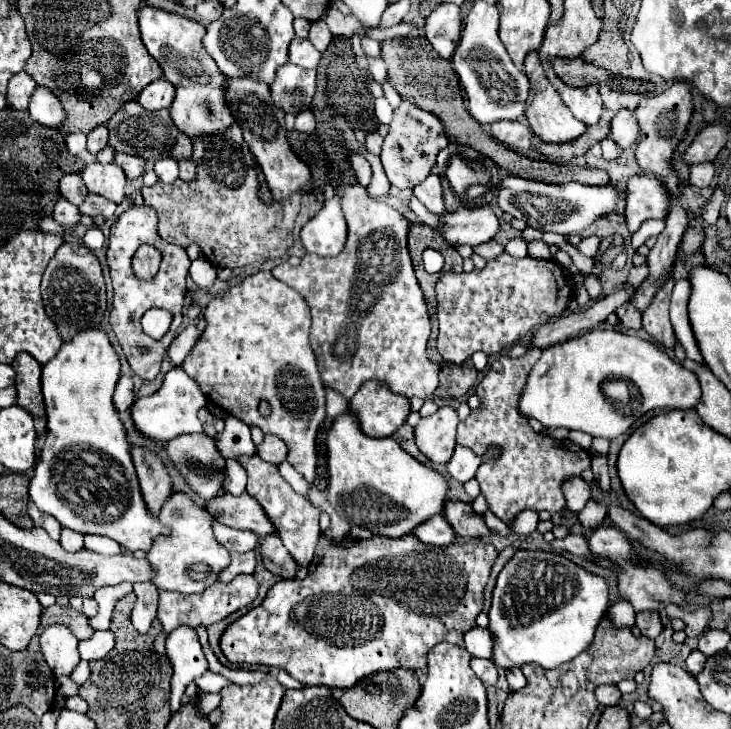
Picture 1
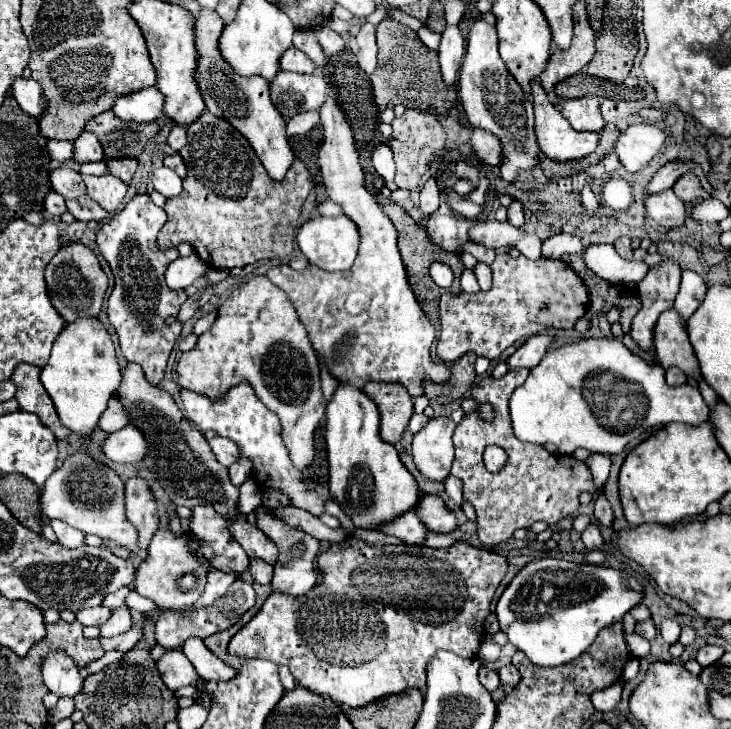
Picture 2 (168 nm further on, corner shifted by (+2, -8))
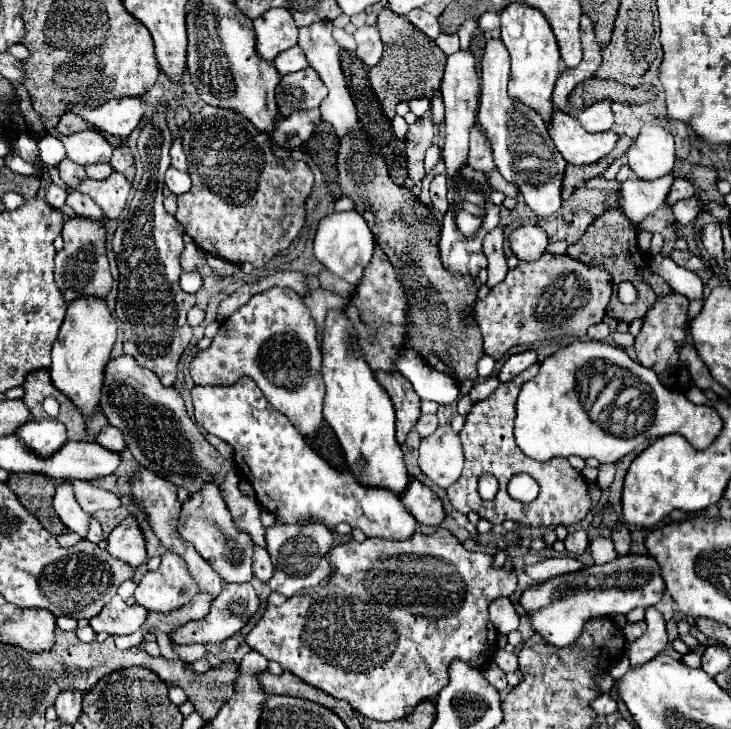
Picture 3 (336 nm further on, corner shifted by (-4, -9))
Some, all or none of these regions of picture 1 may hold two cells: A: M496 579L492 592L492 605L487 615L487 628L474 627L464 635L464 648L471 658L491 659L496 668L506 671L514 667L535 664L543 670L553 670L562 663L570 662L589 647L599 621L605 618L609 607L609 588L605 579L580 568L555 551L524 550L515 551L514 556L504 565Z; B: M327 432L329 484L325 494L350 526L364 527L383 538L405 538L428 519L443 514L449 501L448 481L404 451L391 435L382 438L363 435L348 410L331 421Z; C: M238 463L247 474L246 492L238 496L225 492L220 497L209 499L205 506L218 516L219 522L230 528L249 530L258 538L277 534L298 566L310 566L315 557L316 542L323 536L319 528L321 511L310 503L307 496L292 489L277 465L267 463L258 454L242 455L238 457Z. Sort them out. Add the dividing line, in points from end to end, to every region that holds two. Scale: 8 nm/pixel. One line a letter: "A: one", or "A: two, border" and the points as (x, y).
A: two, border (487, 627), (492, 638), (491, 658)
B: one
C: two, border (246, 492), (261, 506), (277, 533)

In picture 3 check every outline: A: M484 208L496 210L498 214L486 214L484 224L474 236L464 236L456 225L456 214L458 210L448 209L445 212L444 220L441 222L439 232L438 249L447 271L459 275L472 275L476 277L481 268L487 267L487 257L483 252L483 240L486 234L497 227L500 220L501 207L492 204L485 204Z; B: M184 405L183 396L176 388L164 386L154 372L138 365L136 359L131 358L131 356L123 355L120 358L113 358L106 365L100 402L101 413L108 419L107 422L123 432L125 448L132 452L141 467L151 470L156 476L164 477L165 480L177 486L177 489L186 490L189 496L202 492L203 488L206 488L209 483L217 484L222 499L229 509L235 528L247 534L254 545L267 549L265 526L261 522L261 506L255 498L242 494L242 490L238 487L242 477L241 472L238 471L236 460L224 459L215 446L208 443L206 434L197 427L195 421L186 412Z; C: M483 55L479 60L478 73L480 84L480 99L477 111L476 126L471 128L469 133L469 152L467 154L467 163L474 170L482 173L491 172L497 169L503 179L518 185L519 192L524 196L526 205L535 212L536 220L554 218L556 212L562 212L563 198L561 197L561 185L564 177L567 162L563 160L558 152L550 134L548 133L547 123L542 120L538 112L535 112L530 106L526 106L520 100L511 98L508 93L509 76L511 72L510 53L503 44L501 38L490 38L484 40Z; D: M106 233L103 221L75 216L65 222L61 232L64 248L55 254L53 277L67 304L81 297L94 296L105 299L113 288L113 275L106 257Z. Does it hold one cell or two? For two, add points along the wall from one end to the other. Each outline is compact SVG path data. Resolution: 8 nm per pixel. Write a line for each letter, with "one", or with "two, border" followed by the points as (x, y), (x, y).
A: one
B: one
C: two, border (476, 126), (485, 135), (490, 144), (496, 168)
D: one

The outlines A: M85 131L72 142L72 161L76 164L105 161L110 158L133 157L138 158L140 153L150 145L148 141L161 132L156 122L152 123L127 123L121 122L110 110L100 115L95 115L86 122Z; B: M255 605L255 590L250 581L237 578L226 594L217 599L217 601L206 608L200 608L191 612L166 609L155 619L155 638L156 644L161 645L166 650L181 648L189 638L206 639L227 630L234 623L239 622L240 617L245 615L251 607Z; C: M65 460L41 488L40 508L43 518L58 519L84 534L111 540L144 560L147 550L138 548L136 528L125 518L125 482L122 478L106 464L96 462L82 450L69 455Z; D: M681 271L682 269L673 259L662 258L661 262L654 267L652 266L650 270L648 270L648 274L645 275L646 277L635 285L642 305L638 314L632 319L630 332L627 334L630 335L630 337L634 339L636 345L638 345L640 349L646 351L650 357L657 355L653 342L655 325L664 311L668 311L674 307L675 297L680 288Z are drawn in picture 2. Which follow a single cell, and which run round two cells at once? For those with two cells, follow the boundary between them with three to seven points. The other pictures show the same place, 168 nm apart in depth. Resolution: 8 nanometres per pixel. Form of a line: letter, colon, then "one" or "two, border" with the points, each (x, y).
A: two, border (85, 130), (91, 132), (97, 138), (105, 158)
B: one
C: one
D: one

